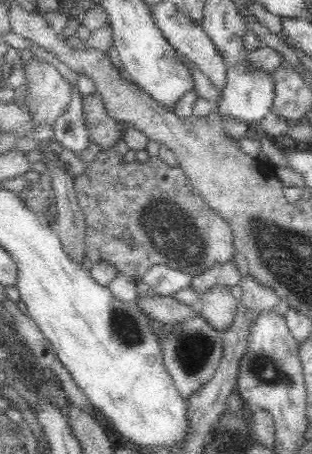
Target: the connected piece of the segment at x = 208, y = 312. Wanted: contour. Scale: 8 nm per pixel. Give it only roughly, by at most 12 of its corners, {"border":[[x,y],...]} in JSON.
{"border":[[230,288],[200,295],[201,314],[220,333],[228,331],[239,302]]}

